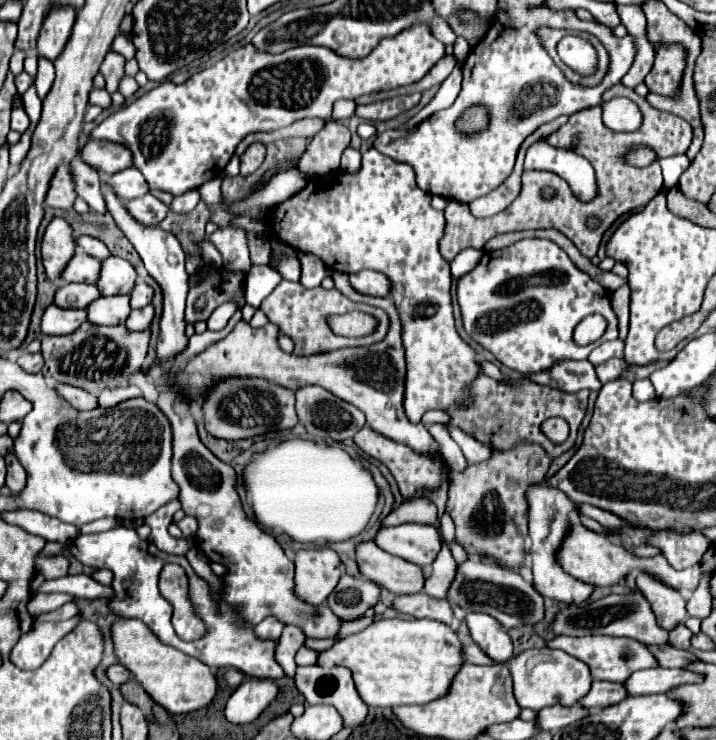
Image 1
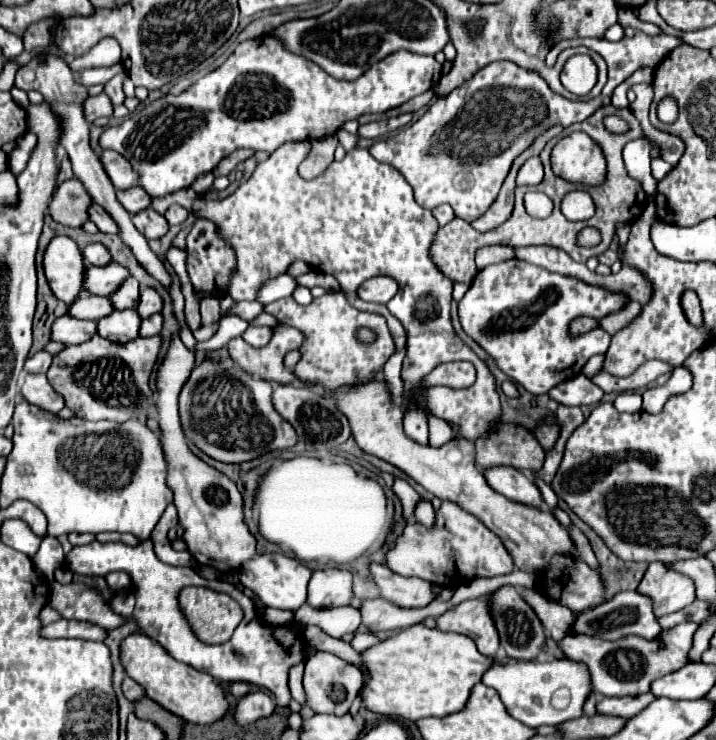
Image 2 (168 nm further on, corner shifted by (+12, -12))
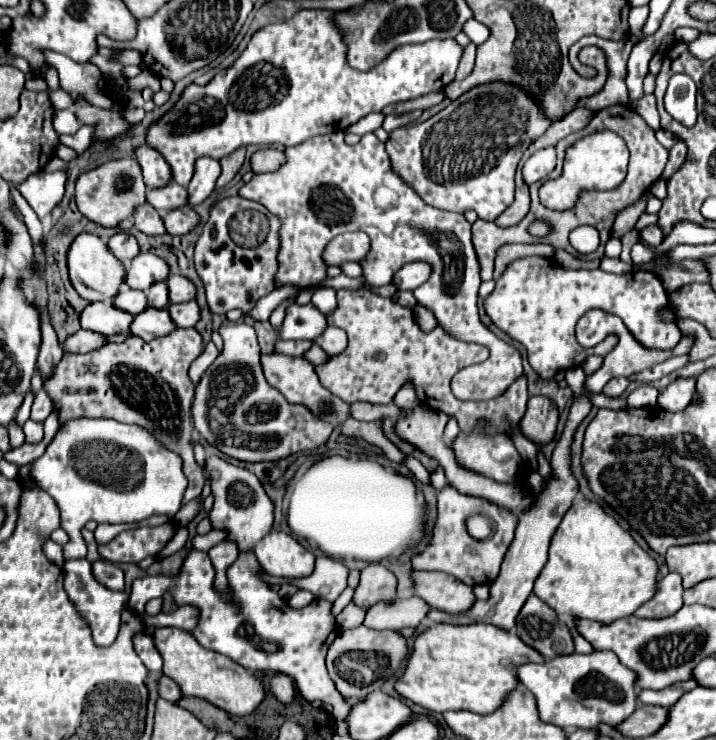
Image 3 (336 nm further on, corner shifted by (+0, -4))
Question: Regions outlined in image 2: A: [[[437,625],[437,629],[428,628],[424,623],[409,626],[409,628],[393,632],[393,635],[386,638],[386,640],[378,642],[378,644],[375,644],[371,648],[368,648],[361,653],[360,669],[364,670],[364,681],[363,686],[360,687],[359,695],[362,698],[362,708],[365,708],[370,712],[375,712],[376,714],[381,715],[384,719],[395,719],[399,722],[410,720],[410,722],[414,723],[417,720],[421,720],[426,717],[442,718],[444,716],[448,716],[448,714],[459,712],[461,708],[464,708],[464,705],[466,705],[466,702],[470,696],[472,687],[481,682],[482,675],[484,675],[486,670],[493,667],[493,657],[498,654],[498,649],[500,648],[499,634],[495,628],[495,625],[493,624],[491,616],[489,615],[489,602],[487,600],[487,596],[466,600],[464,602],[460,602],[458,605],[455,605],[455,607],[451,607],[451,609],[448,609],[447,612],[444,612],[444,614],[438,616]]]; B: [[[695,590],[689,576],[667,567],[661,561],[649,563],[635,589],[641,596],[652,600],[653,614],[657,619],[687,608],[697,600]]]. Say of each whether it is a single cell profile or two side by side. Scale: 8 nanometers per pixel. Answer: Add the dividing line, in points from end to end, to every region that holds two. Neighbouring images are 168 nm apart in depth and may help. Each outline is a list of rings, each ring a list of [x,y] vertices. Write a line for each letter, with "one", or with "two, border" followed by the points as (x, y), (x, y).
A: two, border (437, 629), (467, 635), (481, 653), (492, 658)
B: one

